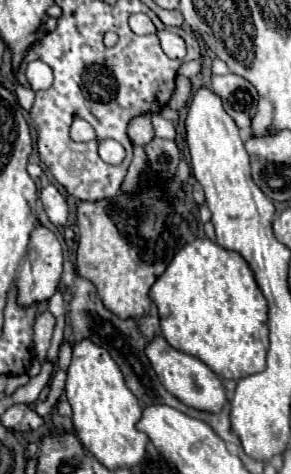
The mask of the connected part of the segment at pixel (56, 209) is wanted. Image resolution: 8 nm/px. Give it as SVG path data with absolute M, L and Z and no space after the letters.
M49 184L39 192L39 198L43 202L43 208L45 208L49 220L55 226L63 226L67 222L67 202L61 196L61 192Z

